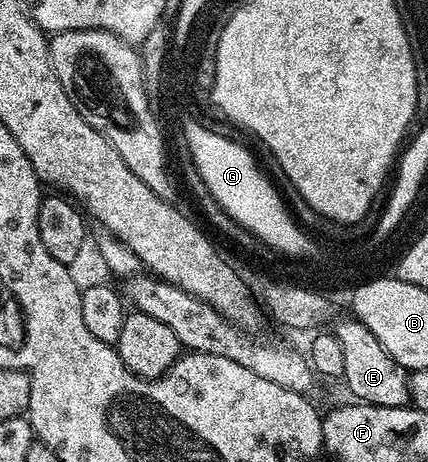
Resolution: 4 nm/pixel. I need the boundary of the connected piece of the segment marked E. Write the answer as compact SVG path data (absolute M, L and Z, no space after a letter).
M347 316L334 327L334 333L338 344L342 344L342 357L344 358L344 377L343 385L348 385L348 390L353 394L357 403L369 402L371 406L406 406L409 405L410 395L408 392L409 371L405 370L395 362L386 352L386 348L382 348L382 344L378 344L378 340L374 336L374 332L370 332L363 324L356 319L355 316Z

